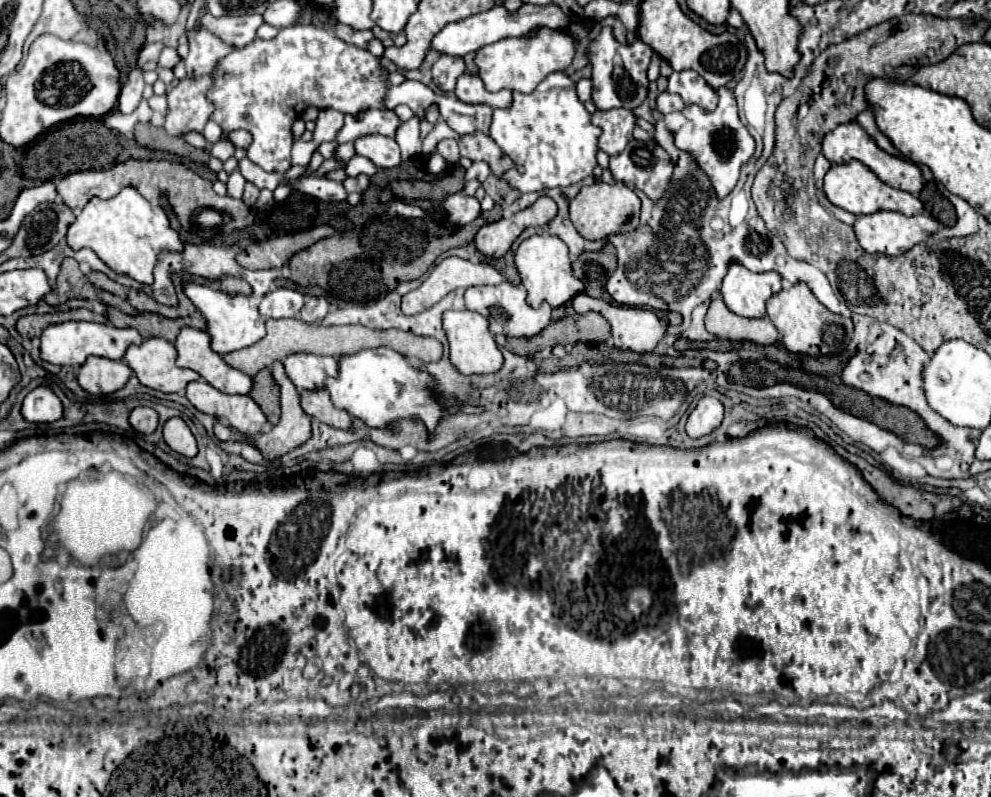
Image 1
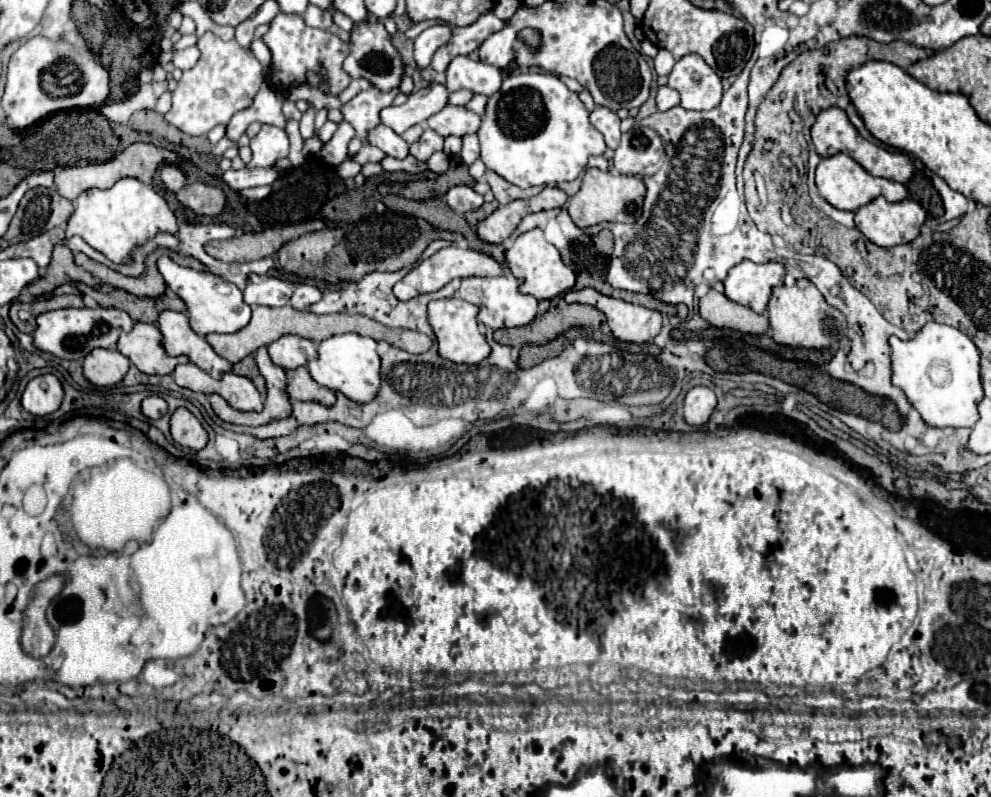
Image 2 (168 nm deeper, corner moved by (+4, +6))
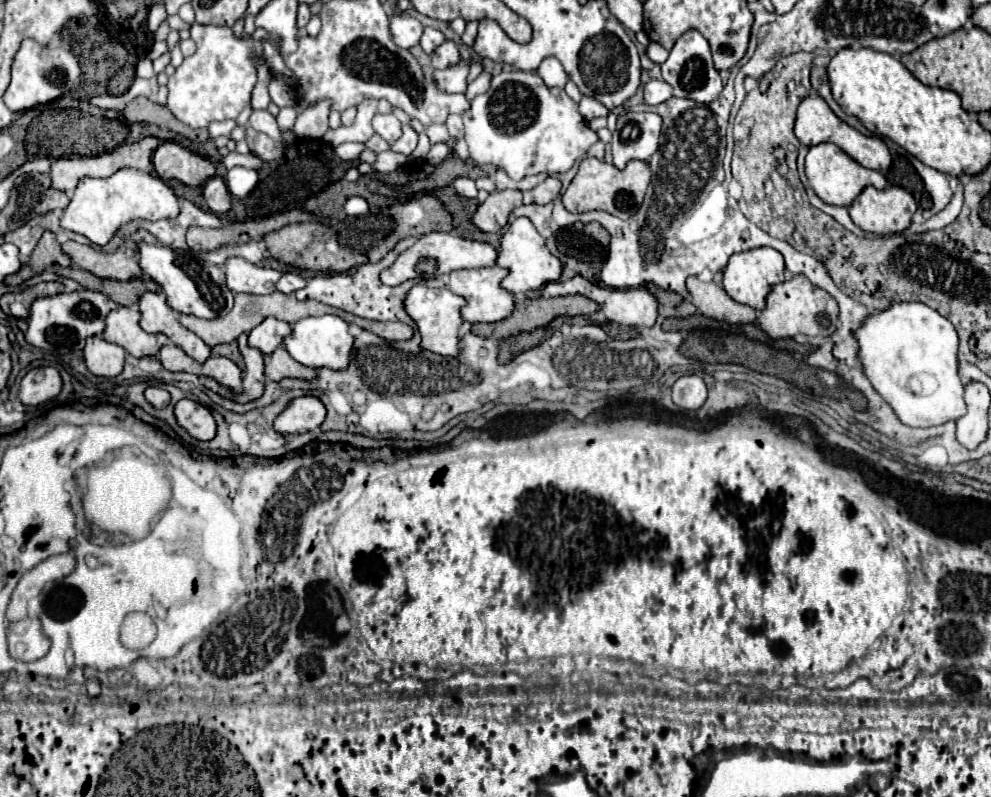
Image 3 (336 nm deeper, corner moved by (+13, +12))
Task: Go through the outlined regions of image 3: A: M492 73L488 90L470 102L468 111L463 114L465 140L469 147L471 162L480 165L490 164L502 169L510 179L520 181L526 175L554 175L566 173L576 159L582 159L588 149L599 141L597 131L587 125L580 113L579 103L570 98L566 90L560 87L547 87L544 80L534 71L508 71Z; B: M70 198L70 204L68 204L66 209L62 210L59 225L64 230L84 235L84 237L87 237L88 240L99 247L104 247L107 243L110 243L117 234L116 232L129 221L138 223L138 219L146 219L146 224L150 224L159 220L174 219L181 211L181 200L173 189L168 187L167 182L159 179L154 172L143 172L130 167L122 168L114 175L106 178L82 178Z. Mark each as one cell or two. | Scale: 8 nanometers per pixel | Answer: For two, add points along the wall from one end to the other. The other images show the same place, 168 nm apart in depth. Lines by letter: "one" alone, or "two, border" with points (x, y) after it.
A: one
B: one

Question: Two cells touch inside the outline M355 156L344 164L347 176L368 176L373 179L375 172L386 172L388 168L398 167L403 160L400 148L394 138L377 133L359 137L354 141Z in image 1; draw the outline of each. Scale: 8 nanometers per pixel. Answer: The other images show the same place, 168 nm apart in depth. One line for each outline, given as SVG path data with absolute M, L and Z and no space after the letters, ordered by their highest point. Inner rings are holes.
M374 133L359 137L354 141L354 149L356 155L372 161L381 172L386 172L388 168L395 168L403 163L397 141L386 135Z
M356 154L349 163L344 164L344 170L349 177L368 176L371 179L374 177L373 173L379 173L379 169L373 165L372 161Z

